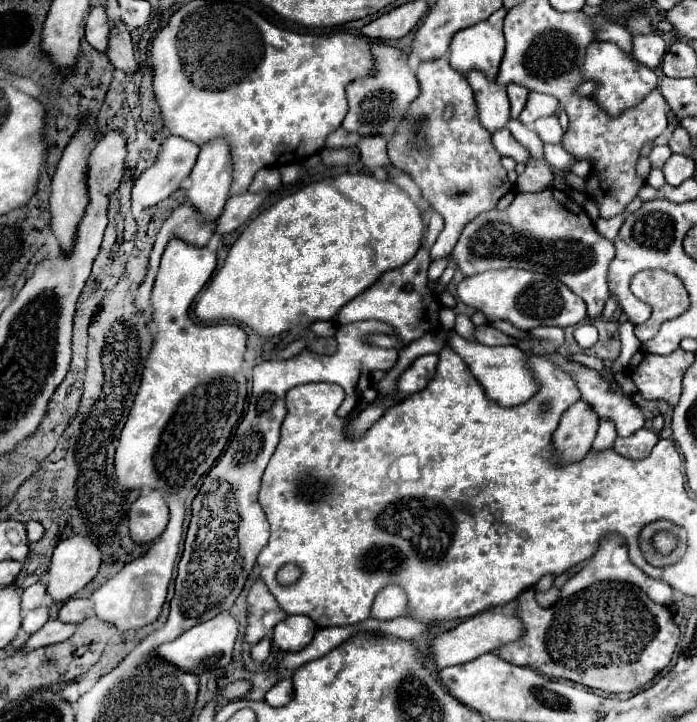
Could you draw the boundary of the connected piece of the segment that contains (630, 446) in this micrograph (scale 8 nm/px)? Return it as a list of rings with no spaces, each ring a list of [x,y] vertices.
[[[639,429],[639,431],[635,431],[635,435],[629,435],[625,439],[625,451],[641,451],[641,457],[647,457],[657,441],[659,441],[659,437],[653,431]]]

